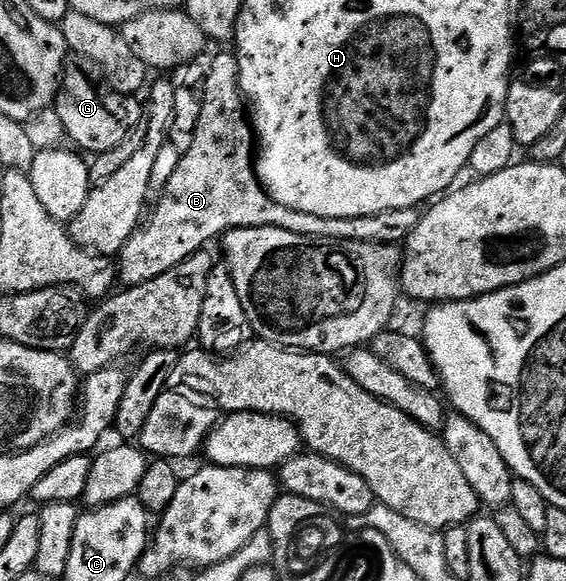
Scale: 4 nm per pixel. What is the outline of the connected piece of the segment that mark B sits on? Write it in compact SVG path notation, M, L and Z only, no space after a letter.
M237 53L218 54L210 62L206 70L206 83L200 86L202 104L200 120L196 124L196 136L192 140L192 148L180 160L176 172L172 172L172 180L157 195L158 202L149 211L148 217L135 230L134 235L124 244L122 253L116 258L116 274L123 287L148 284L148 280L156 280L156 276L164 276L168 268L176 268L188 256L196 251L209 247L209 242L219 239L223 234L236 228L284 228L288 232L303 234L309 238L335 238L341 242L385 242L387 244L405 243L406 237L416 228L423 211L419 207L396 208L388 212L373 214L371 218L321 218L308 212L296 212L292 208L284 208L284 204L271 202L270 193L262 186L256 169L256 131L248 113L242 90L238 87Z

